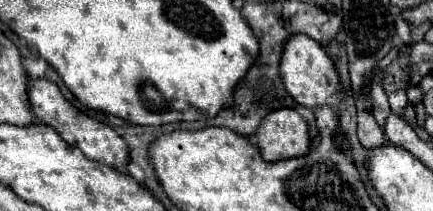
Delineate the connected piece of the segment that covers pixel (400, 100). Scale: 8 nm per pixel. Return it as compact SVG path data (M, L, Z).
M405 92L389 94L389 104L391 104L393 114L401 114L401 110L407 106L407 94Z

